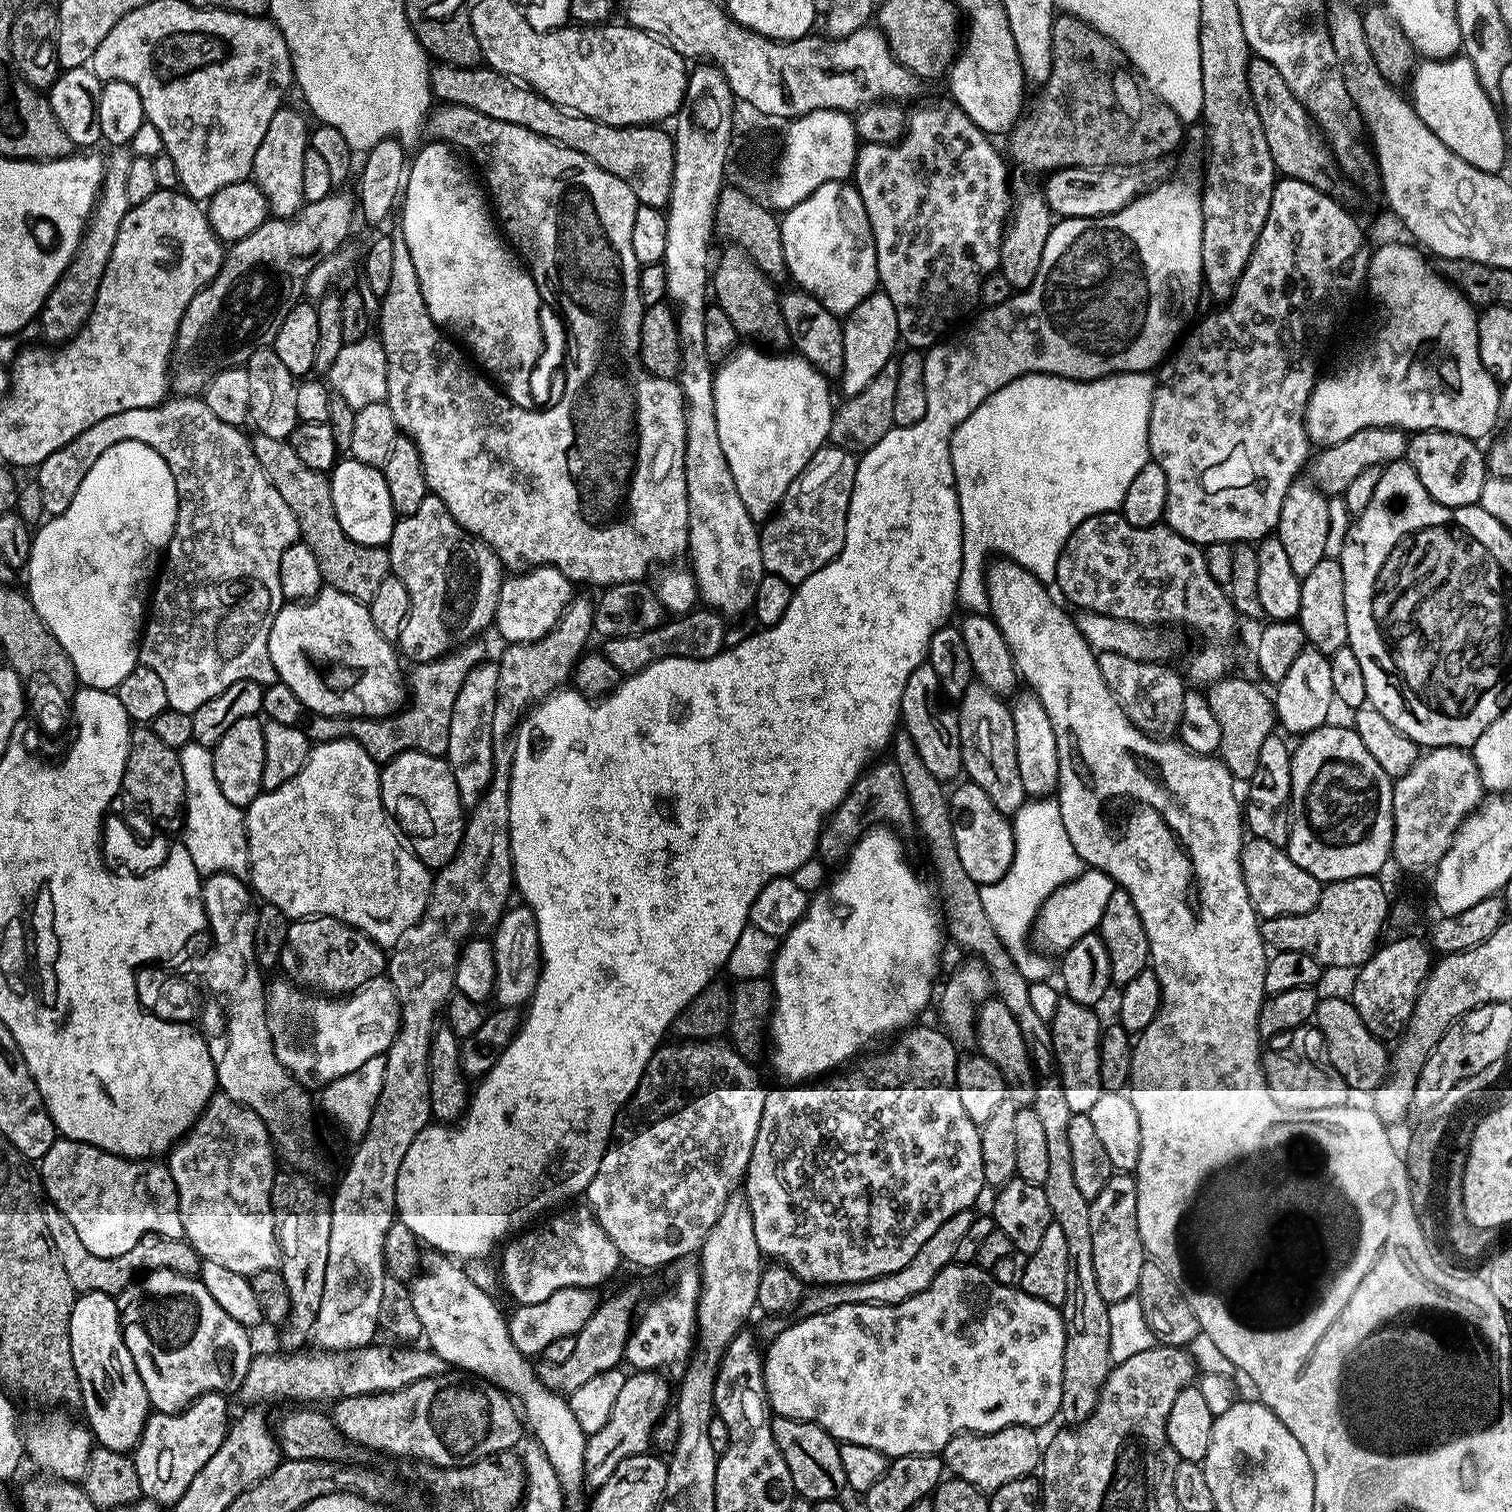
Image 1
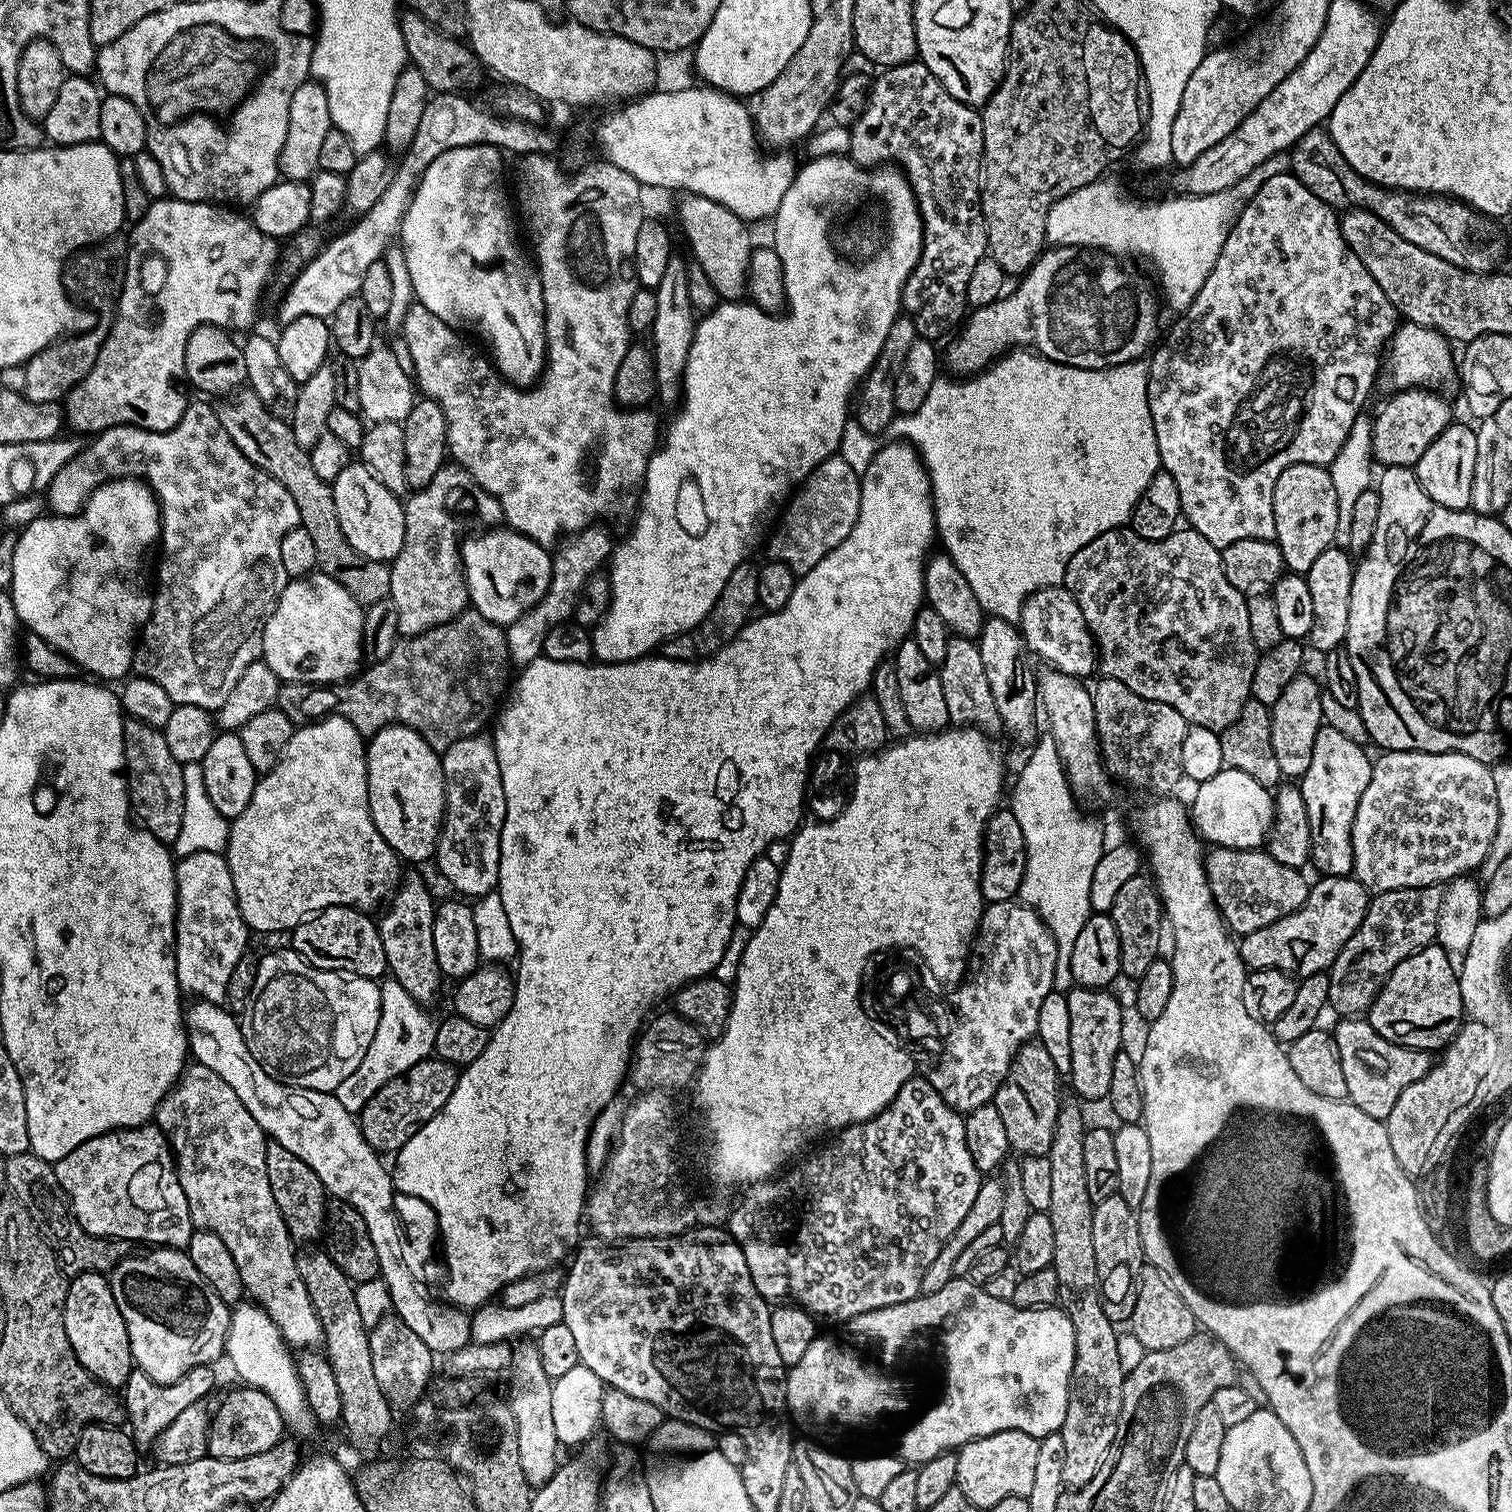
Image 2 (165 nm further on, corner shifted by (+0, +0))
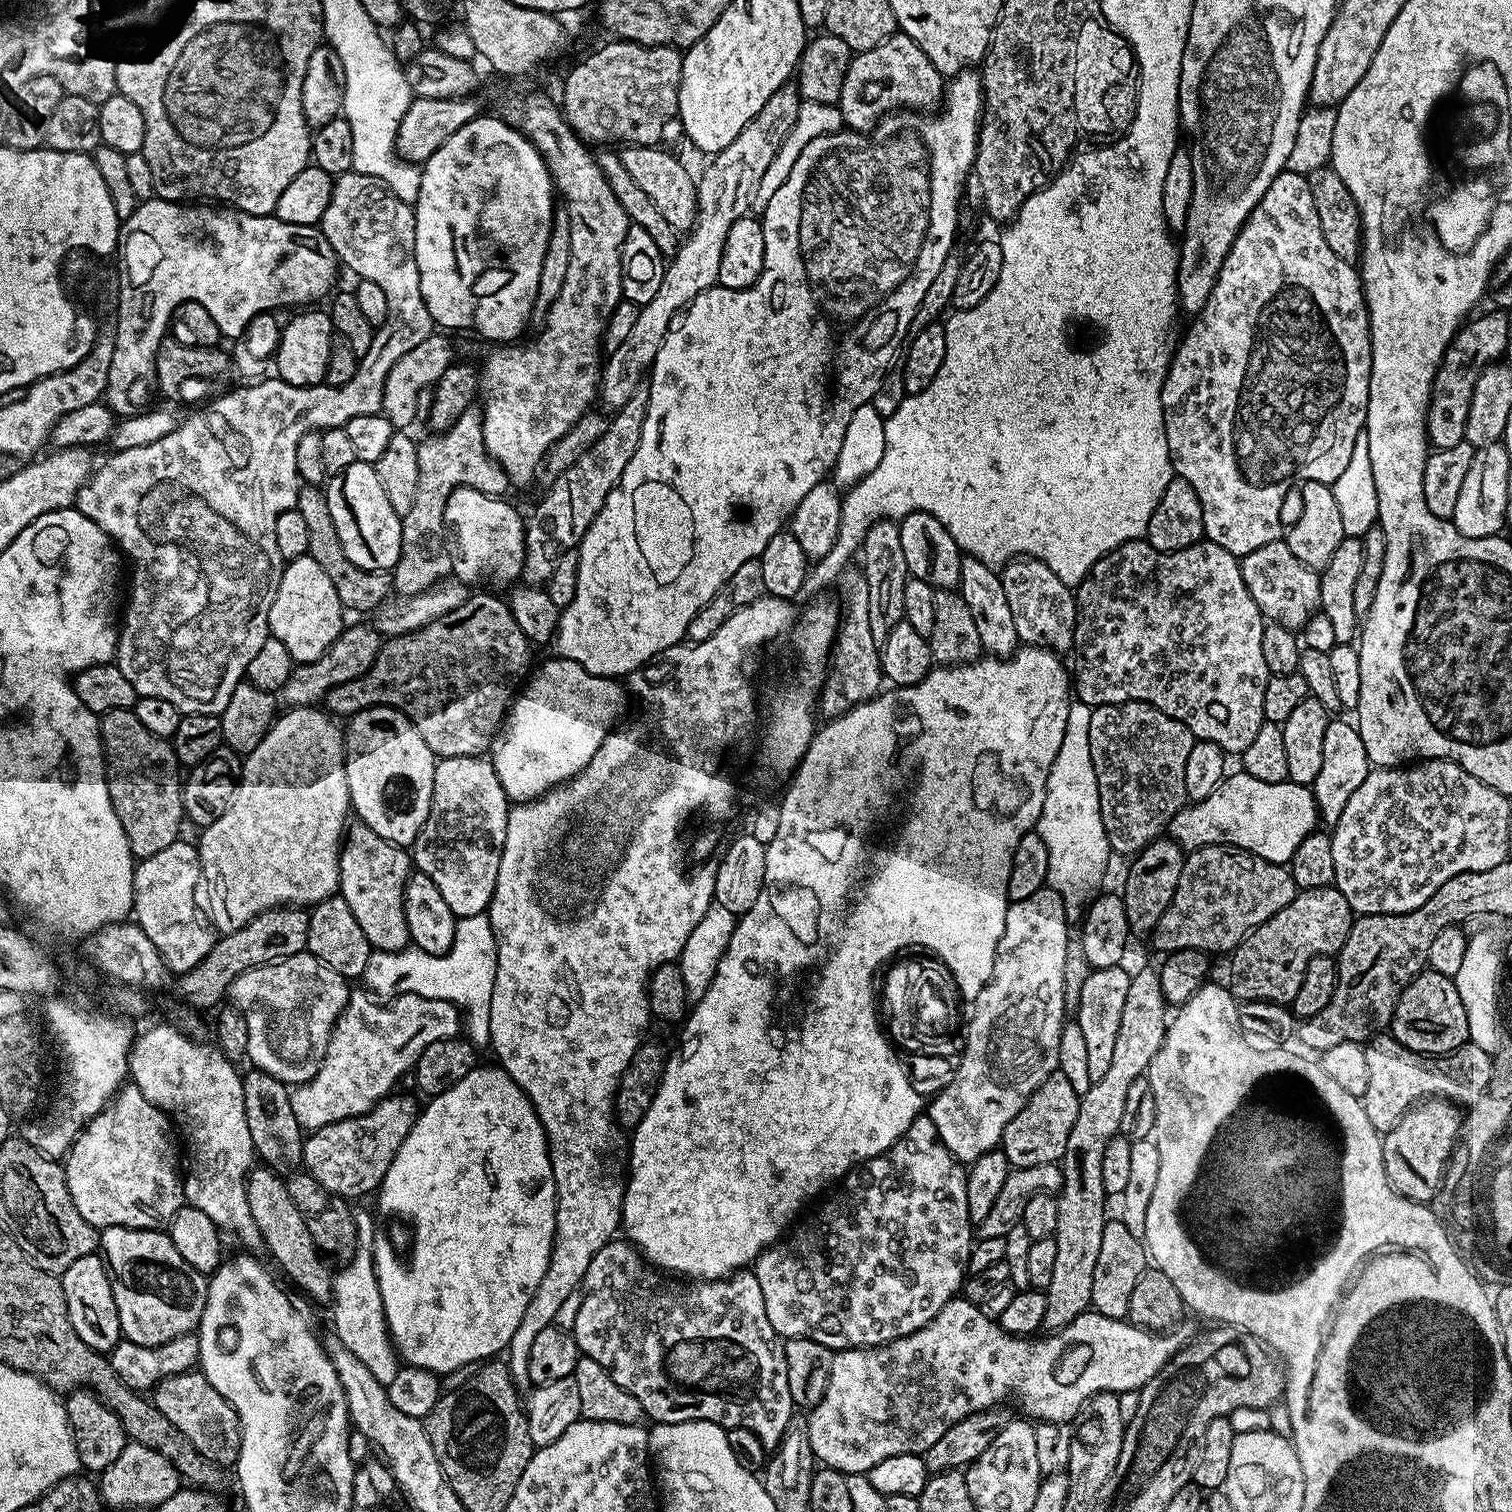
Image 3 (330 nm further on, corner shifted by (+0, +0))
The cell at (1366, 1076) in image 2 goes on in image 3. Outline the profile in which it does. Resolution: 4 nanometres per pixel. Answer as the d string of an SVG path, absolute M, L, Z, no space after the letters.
M1377 1034L1364 1044L1364 1049L1370 1073L1370 1083L1367 1084L1366 1094L1362 1097L1364 1109L1366 1118L1370 1118L1370 1126L1374 1126L1381 1134L1389 1132L1413 1104L1419 1104L1425 1098L1443 1098L1457 1106L1471 1106L1487 1090L1490 1082L1493 1057L1471 1042L1442 1056L1425 1056L1423 1052L1415 1052L1402 1046L1390 1034Z

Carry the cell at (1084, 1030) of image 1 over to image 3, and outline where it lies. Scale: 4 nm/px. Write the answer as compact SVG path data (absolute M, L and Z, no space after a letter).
M1117 966L1093 970L1086 978L1086 983L1082 985L1082 998L1078 998L1074 1022L1082 1026L1088 1056L1088 1072L1092 1081L1103 1078L1110 1067L1114 1045L1118 1039L1118 1025L1122 1023L1122 1006L1126 1002L1126 994L1130 991L1131 981L1129 969Z

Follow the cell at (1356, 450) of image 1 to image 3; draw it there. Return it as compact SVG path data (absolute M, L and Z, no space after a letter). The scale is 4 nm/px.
M1491 310L1485 316L1469 319L1460 325L1456 337L1448 344L1436 377L1432 383L1432 397L1428 403L1428 442L1433 449L1449 448L1465 443L1466 418L1470 412L1470 398L1474 382L1489 364L1495 364L1506 350L1506 326L1510 316L1504 310Z

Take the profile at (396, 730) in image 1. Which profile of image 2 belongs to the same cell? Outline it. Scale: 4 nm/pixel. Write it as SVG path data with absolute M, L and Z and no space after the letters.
M465 610L450 622L434 626L420 636L398 639L389 656L375 661L371 666L372 672L361 671L355 678L339 684L303 684L293 680L281 683L275 707L286 714L286 718L290 718L293 726L310 724L333 714L341 716L349 720L365 738L370 738L378 730L389 728L392 724L401 724L417 732L433 750L442 754L454 746L454 742L483 733L487 729L484 727L488 719L489 724L493 719L510 684L508 634L501 625L482 618L482 614L475 610Z

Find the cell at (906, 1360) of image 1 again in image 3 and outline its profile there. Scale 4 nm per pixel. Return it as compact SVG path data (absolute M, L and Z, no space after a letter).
M953 1298L950 1302L946 1302L946 1306L942 1306L942 1310L938 1310L938 1314L931 1322L922 1326L922 1330L914 1330L914 1334L892 1340L888 1344L878 1344L875 1348L841 1348L833 1355L830 1366L830 1382L826 1382L826 1394L822 1398L822 1402L818 1402L818 1406L810 1409L806 1416L810 1446L814 1450L817 1461L823 1467L833 1468L845 1474L866 1474L874 1466L878 1466L878 1462L890 1458L890 1454L914 1454L915 1456L923 1454L926 1450L930 1450L930 1446L934 1446L934 1442L938 1442L938 1438L942 1438L942 1434L946 1434L946 1430L950 1430L950 1426L954 1426L954 1422L962 1422L962 1418L966 1418L970 1414L985 1412L987 1408L1003 1405L1003 1400L1007 1396L1014 1395L1015 1392L1017 1398L1020 1399L1020 1408L1025 1412L1021 1413L1025 1417L1036 1422L1067 1425L1069 1422L1075 1421L1080 1407L1091 1396L1096 1396L1100 1392L1119 1394L1124 1391L1140 1391L1144 1388L1146 1382L1150 1382L1150 1378L1154 1378L1154 1374L1158 1374L1158 1370L1162 1370L1162 1366L1166 1366L1166 1362L1170 1362L1172 1357L1193 1339L1194 1332L1184 1327L1177 1326L1166 1332L1148 1332L1144 1328L1136 1327L1135 1324L1129 1324L1127 1319L1106 1318L1095 1310L1089 1310L1078 1318L1074 1318L1074 1322L1070 1322L1065 1328L1053 1331L1051 1334L1044 1334L1048 1336L1041 1335L1036 1338L1041 1338L1041 1340L1036 1340L1008 1335L1000 1329L996 1320L986 1318L986 1314L982 1314L978 1304L971 1304L969 1300L963 1298Z

